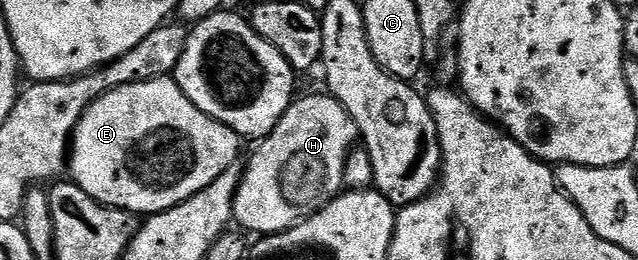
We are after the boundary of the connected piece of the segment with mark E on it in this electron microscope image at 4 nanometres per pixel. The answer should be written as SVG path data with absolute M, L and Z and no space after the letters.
M174 78L141 79L121 85L87 106L71 136L69 175L98 203L130 211L139 217L150 217L176 207L213 185L213 181L240 158L239 143L241 136L197 109Z

